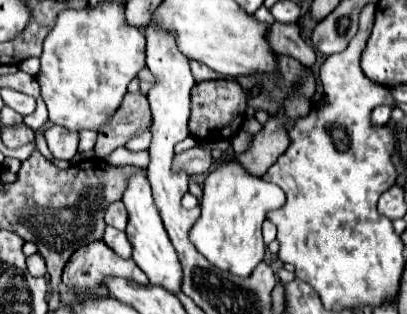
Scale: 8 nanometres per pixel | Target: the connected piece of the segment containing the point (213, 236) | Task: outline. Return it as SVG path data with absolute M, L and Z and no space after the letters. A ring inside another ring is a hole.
M227 162L205 178L201 216L189 232L189 240L219 270L231 272L239 278L247 278L251 276L255 266L263 262L267 250L261 236L265 212L281 208L283 204L285 194L277 184L255 178L239 168L239 164Z

